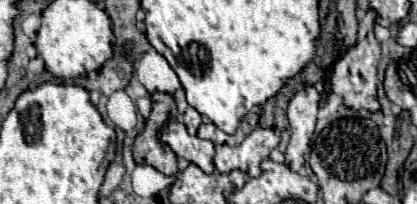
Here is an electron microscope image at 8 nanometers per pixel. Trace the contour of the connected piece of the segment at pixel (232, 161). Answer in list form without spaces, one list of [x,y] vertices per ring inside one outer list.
[[[256,127],[238,147],[218,147],[220,151],[214,157],[214,165],[218,169],[218,161],[222,169],[240,169],[248,177],[260,175],[260,161],[264,161],[272,149],[278,147],[280,137],[274,129]]]

